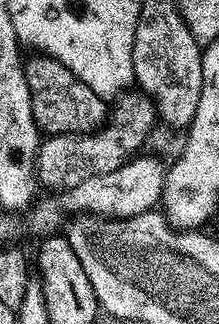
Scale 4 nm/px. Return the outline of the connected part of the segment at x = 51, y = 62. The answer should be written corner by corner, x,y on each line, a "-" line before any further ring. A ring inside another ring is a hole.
35,52
32,55
32,58
28,57
24,61
23,67
25,68
25,84
29,84
29,96
33,104
33,120
39,131
50,136
52,134
89,134
92,130
98,130
109,117
109,106
104,98
97,96
97,92
93,92
89,84
73,76
73,72
69,72
69,68
61,64
61,60
51,58
42,52

